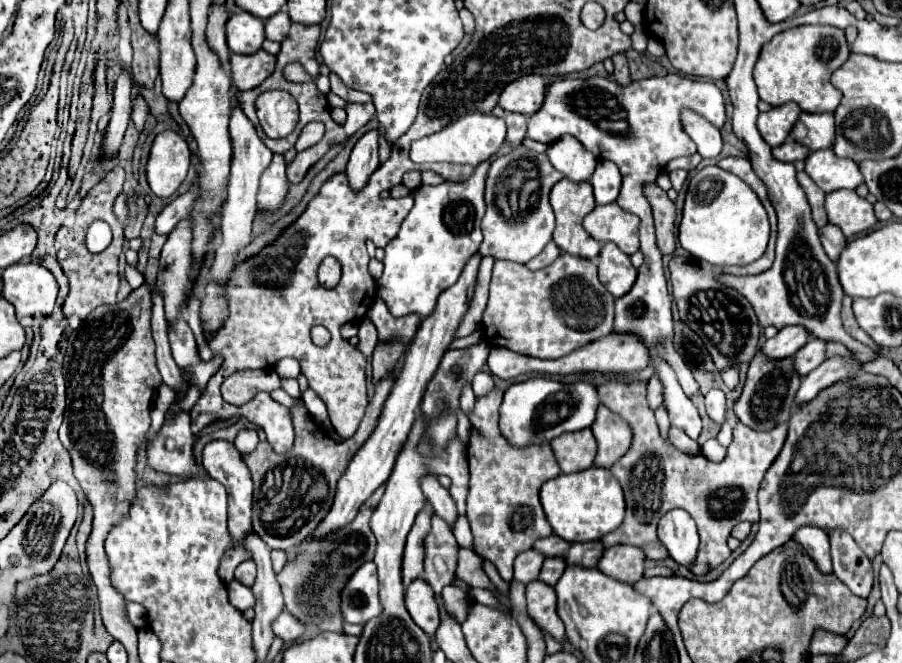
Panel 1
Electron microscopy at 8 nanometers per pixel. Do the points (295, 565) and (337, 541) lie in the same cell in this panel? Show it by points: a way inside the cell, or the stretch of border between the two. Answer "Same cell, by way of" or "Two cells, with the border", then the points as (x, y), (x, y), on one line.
Same cell, by way of (316, 557)

